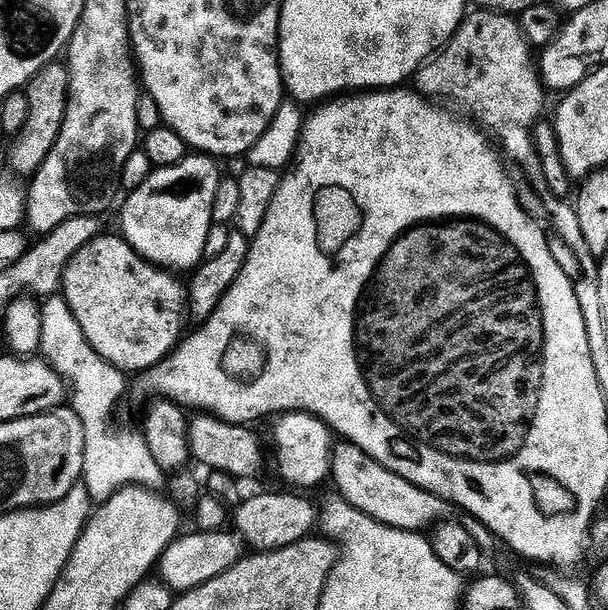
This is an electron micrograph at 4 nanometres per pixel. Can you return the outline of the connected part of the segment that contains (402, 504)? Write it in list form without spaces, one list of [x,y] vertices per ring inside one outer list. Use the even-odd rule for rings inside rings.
[[[336,445],[333,450],[331,460],[333,482],[335,478],[338,493],[349,505],[356,506],[362,514],[367,514],[376,522],[382,522],[384,526],[392,526],[394,530],[423,532],[426,531],[426,526],[431,526],[453,513],[452,507],[442,498],[397,476],[389,468],[370,458],[360,446],[342,445]]]

